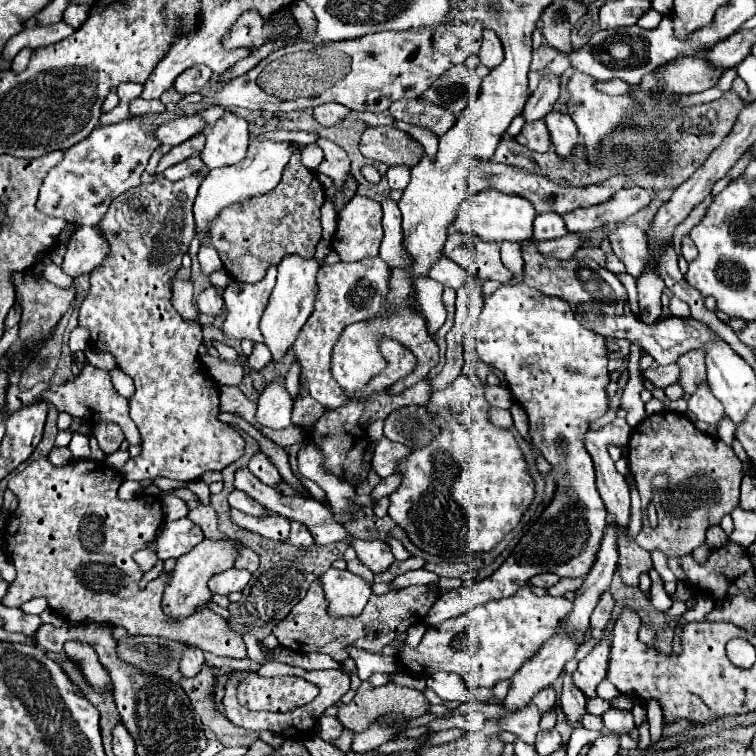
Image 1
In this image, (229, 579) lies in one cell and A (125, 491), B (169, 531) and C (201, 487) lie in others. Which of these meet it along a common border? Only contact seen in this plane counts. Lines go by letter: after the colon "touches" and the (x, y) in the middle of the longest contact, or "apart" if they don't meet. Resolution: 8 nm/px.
A: apart
B: apart
C: apart

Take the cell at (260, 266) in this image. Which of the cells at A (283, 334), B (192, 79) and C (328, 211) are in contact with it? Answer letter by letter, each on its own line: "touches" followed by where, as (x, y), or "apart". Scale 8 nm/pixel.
A: touches (295, 254)
B: apart
C: touches (320, 220)

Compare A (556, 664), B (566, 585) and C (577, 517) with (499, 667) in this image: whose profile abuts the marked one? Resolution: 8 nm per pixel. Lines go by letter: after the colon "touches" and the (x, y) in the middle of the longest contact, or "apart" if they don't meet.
A: touches (542, 646)
B: touches (554, 595)
C: touches (478, 605)

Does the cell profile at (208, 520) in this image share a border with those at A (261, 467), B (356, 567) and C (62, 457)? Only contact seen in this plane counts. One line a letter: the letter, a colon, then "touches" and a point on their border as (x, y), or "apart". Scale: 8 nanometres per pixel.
A: apart
B: apart
C: apart

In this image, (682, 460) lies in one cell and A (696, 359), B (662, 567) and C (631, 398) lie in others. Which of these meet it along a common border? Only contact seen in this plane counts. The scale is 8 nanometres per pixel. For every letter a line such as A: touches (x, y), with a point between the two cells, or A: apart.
A: apart
B: touches (661, 552)
C: touches (640, 422)

